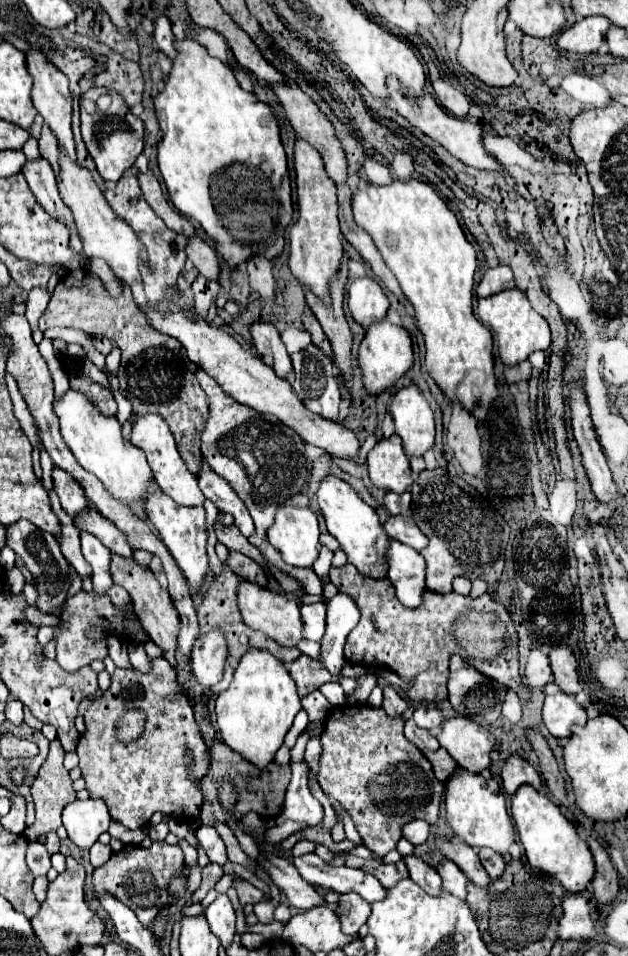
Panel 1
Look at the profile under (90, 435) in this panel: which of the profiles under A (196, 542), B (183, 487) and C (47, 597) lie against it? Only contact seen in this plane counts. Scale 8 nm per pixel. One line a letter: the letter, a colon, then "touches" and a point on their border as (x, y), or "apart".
A: touches (148, 494)
B: touches (147, 462)
C: apart

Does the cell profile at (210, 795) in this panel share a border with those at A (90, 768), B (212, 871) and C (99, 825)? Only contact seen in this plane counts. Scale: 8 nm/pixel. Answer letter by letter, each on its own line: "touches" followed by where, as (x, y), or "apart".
A: touches (200, 781)
B: apart
C: apart

